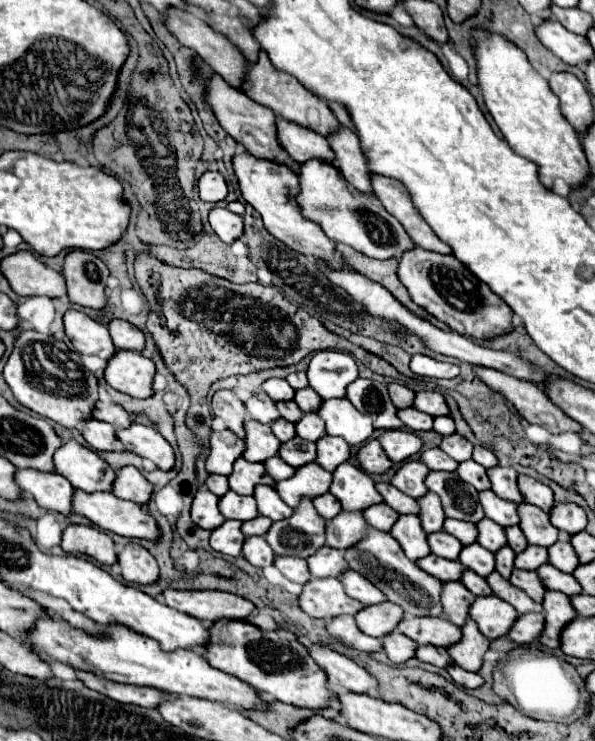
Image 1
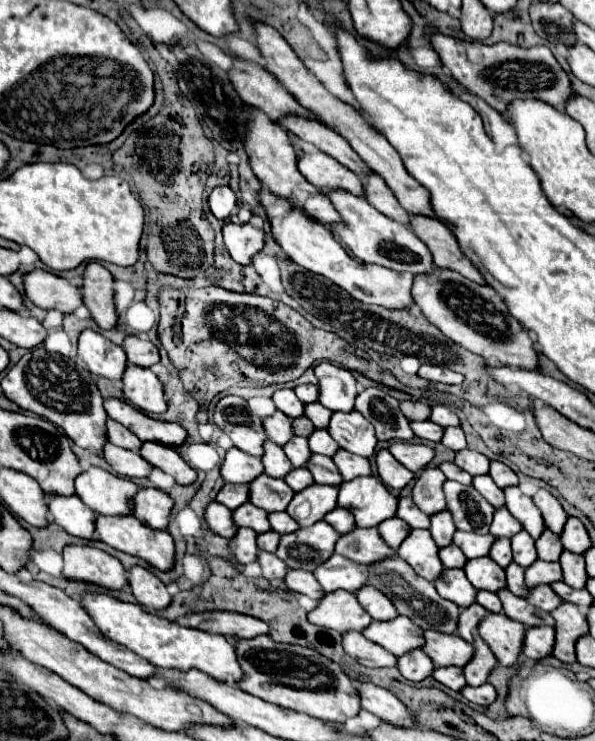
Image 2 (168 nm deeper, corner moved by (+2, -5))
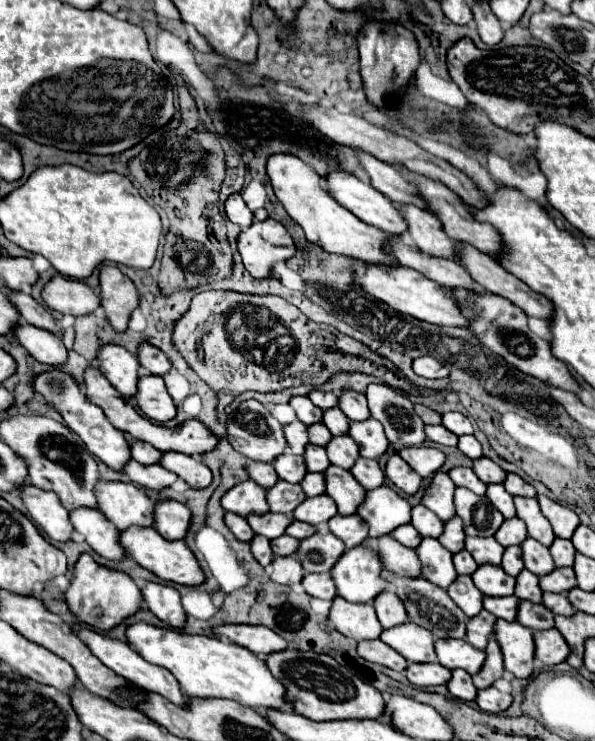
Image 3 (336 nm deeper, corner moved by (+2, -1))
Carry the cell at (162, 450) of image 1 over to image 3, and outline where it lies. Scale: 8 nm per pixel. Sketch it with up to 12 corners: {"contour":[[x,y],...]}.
{"contour":[[163,453],[161,465],[205,489],[213,481],[211,469],[199,459]]}

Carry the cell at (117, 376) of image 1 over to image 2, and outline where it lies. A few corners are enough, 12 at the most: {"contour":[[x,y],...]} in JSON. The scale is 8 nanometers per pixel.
{"contour":[[127,363],[123,395],[145,413],[163,413],[163,385]]}

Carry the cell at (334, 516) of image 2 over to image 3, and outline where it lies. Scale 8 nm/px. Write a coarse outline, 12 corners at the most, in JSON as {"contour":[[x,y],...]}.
{"contour":[[353,515],[327,523],[347,549],[369,537],[369,525]]}

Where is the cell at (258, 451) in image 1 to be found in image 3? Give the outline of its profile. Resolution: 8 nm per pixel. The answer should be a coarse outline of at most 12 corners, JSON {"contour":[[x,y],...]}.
{"contour":[[297,455],[277,457],[273,467],[289,483],[307,475],[305,459]]}

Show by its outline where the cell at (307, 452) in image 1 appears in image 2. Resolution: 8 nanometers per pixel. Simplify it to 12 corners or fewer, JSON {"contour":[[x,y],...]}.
{"contour":[[313,453],[305,469],[315,483],[343,483],[331,457]]}

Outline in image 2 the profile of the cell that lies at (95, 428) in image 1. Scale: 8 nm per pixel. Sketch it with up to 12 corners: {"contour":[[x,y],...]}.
{"contour":[[111,441],[101,457],[121,475],[145,477],[151,465]]}

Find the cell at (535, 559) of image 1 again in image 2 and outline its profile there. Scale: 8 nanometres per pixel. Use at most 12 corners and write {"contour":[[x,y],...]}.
{"contour":[[537,559],[525,569],[527,587],[561,579],[559,563]]}

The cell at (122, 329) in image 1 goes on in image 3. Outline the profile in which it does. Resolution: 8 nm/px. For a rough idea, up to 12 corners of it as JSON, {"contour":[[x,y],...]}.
{"contour":[[145,345],[139,363],[151,375],[167,375],[171,363],[161,349]]}

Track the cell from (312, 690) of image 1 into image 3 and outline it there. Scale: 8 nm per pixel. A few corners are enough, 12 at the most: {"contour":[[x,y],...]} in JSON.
{"contour":[[329,655],[267,657],[299,715],[381,719],[383,695]]}

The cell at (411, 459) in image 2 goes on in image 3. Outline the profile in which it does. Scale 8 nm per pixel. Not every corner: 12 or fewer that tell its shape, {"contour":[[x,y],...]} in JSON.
{"contour":[[409,447],[399,455],[421,477],[435,475],[445,453],[433,447]]}

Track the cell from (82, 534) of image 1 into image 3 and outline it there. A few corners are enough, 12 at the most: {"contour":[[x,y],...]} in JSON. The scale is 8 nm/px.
{"contour":[[81,555],[65,593],[77,623],[111,631],[141,609],[137,583]]}

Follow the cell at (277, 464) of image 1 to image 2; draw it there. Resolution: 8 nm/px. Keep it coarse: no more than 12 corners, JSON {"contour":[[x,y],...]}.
{"contour":[[293,469],[283,481],[301,491],[313,483],[307,469]]}

